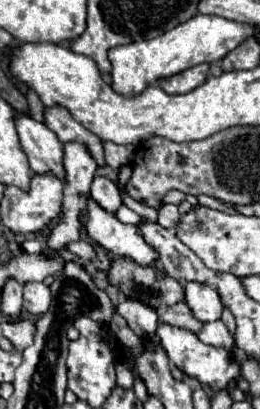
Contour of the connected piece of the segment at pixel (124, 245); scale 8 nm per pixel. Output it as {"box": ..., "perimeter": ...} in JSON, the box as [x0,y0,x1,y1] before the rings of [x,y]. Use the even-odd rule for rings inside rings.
{"box":[85,199,157,265],"perimeter":[[[93,199],[87,203],[85,227],[89,237],[111,251],[113,255],[129,257],[139,265],[151,265],[157,261],[155,249],[151,249],[139,235],[135,225],[123,225],[115,215],[101,209]]]}

